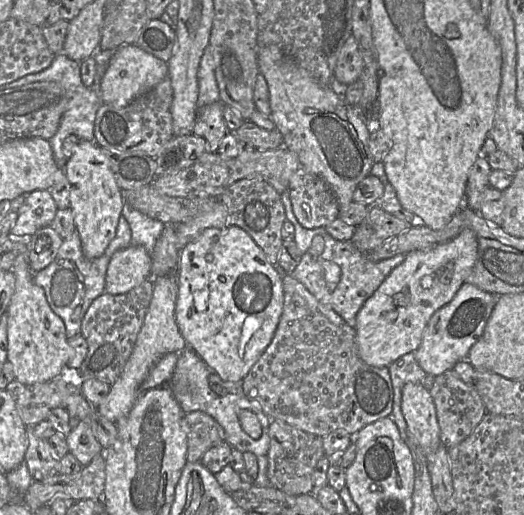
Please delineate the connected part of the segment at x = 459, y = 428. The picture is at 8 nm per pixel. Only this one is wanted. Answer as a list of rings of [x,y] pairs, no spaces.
[[[453,370],[436,376],[429,393],[436,409],[441,444],[447,449],[468,438],[487,413],[474,385],[463,382]]]

